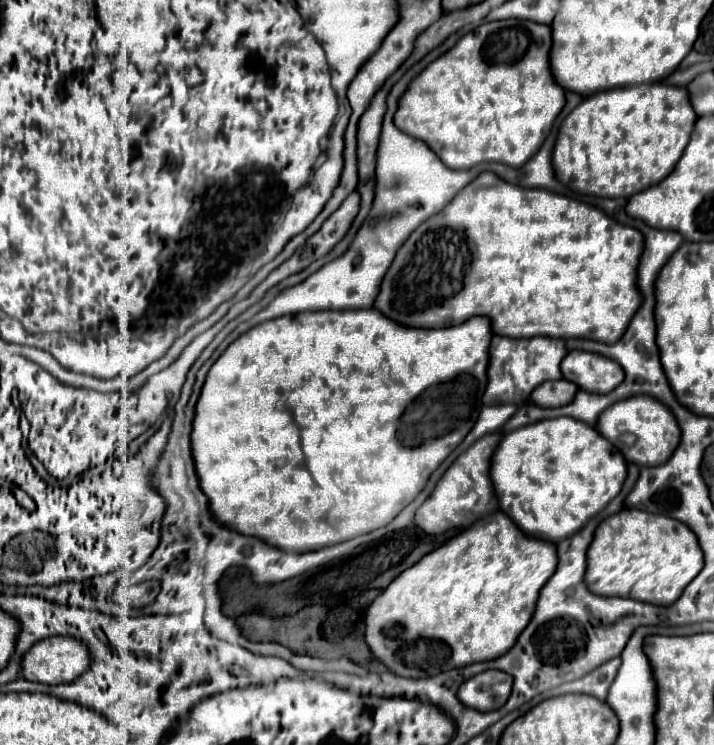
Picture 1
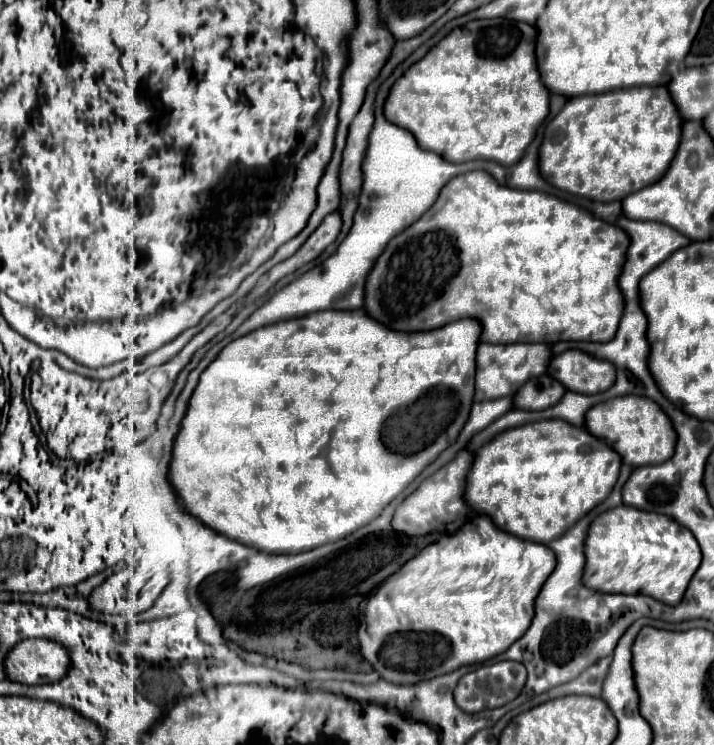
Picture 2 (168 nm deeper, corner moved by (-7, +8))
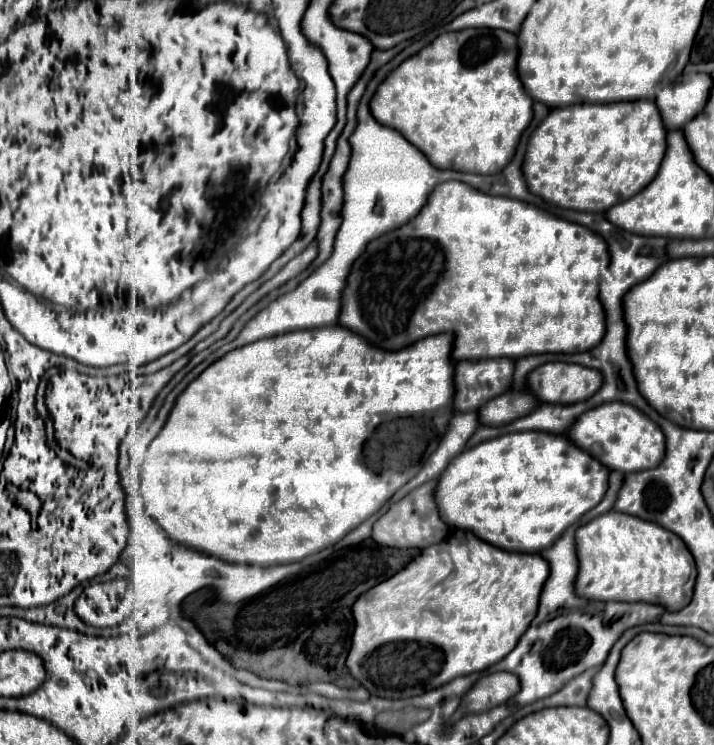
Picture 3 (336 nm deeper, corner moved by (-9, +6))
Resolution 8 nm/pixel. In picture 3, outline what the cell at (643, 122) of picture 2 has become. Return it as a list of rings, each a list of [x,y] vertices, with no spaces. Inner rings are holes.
[[[653,101],[571,105],[551,109],[535,127],[521,171],[527,189],[543,201],[561,209],[603,213],[651,183],[665,147],[665,127]]]

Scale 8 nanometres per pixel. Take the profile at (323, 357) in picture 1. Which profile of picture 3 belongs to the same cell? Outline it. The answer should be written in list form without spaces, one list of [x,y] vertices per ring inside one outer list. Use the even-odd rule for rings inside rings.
[[[331,325],[315,331],[291,331],[287,335],[261,339],[241,349],[229,351],[185,387],[185,391],[177,397],[167,423],[147,451],[141,475],[141,495],[145,499],[147,517],[153,519],[171,541],[193,551],[223,559],[227,563],[261,567],[287,565],[303,561],[305,557],[335,545],[369,515],[377,513],[389,501],[389,497],[399,487],[403,487],[421,469],[425,459],[437,449],[437,441],[443,437],[445,425],[453,415],[451,347],[453,337],[449,333],[443,333],[417,341],[411,347],[403,347],[399,351],[383,351],[367,341],[363,343],[363,337],[343,329],[341,325]]]

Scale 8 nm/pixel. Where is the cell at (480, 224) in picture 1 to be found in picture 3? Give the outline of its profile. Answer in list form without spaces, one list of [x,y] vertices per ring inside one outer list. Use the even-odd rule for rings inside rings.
[[[447,181],[439,183],[435,191],[431,191],[431,199],[423,205],[423,211],[411,223],[405,223],[403,227],[397,227],[395,231],[389,231],[377,239],[373,239],[363,255],[355,259],[351,265],[347,285],[341,295],[341,311],[339,311],[339,325],[345,329],[365,337],[371,345],[387,349],[387,351],[397,351],[403,349],[419,339],[425,339],[429,335],[437,333],[451,333],[455,335],[455,353],[451,355],[453,361],[461,359],[499,359],[499,357],[527,357],[527,355],[541,355],[541,353],[579,353],[579,351],[589,351],[603,339],[603,305],[599,303],[599,275],[601,271],[609,265],[607,257],[607,245],[605,241],[597,235],[591,233],[583,225],[569,223],[565,219],[559,219],[535,205],[509,199],[509,197],[493,197],[485,195],[477,189],[471,189],[469,185],[461,181]]]

